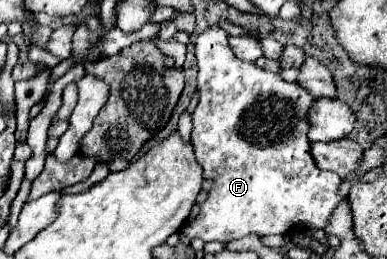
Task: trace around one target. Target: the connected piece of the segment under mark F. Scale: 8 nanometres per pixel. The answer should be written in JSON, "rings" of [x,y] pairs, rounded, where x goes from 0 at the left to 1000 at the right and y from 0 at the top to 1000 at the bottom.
{"rings":[[[537,108],[506,147],[512,232],[512,409],[496,440],[496,556],[506,610],[527,649],[527,687],[548,687],[558,718],[517,803],[496,803],[486,849],[465,880],[465,911],[517,919],[527,934],[594,934],[641,903],[755,903],[770,888],[832,888],[848,873],[863,803],[884,780],[879,703],[863,664],[827,656],[801,595],[796,440],[817,378],[770,317],[739,317],[718,278],[693,278],[656,239],[605,224],[589,131],[574,108]]]}

